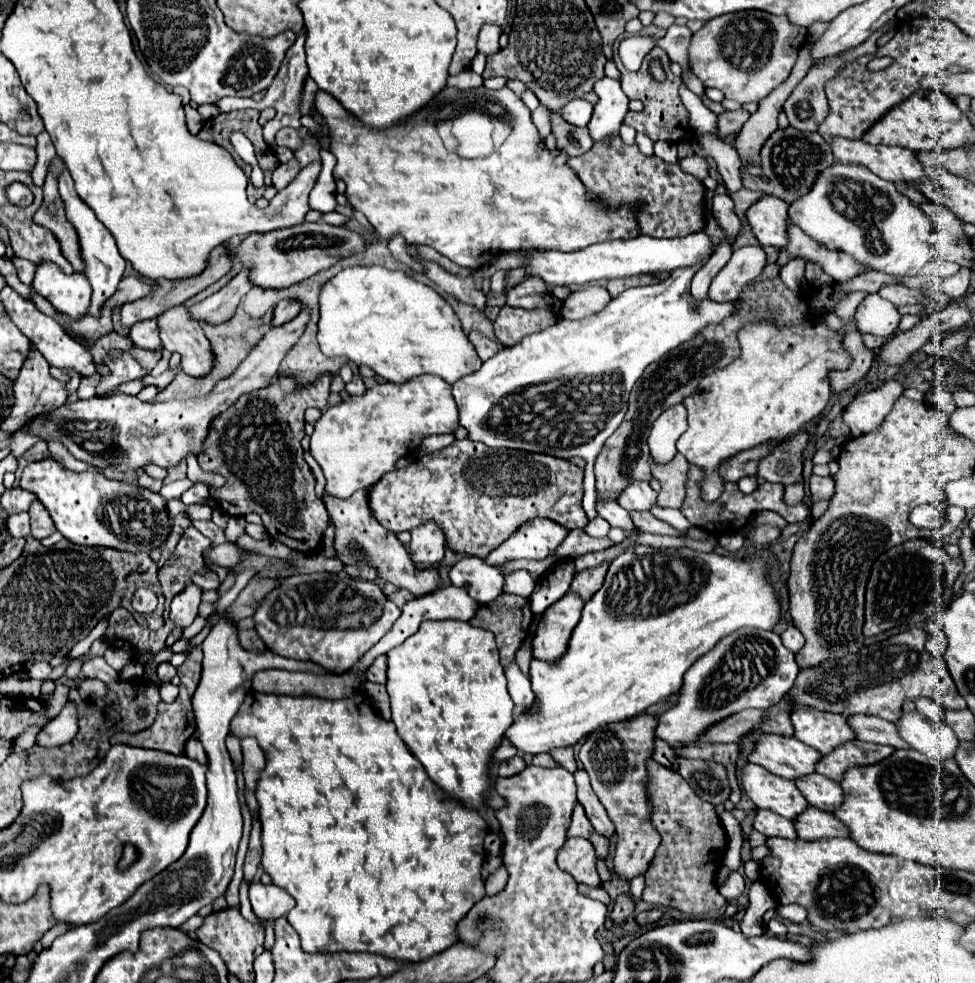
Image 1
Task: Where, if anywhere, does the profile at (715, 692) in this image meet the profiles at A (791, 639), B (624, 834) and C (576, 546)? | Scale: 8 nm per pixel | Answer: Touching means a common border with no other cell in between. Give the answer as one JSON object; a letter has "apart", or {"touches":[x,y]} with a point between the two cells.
{"A":{"touches":[785,646]},"B":{"touches":[656,726]},"C":"apart"}

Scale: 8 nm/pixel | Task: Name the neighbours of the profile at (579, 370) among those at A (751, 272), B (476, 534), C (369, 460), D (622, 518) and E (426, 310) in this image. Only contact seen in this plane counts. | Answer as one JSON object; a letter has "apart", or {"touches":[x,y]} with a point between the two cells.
{"A":{"touches":[722,301]},"B":{"touches":[517,449]},"C":{"touches":[456,404]},"D":{"touches":[595,507]},"E":{"touches":[469,374]}}

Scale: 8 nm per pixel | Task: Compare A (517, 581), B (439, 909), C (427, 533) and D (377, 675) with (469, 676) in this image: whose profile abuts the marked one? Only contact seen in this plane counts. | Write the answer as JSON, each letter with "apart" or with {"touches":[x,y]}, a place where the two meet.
{"A":"apart","B":{"touches":[427,773]},"C":"apart","D":{"touches":[386,669]}}

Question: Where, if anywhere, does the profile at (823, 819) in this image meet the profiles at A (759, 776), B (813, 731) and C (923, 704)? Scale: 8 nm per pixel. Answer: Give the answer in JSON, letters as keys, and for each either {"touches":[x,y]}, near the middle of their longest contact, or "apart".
{"A":{"touches":[800,813]},"B":"apart","C":"apart"}

